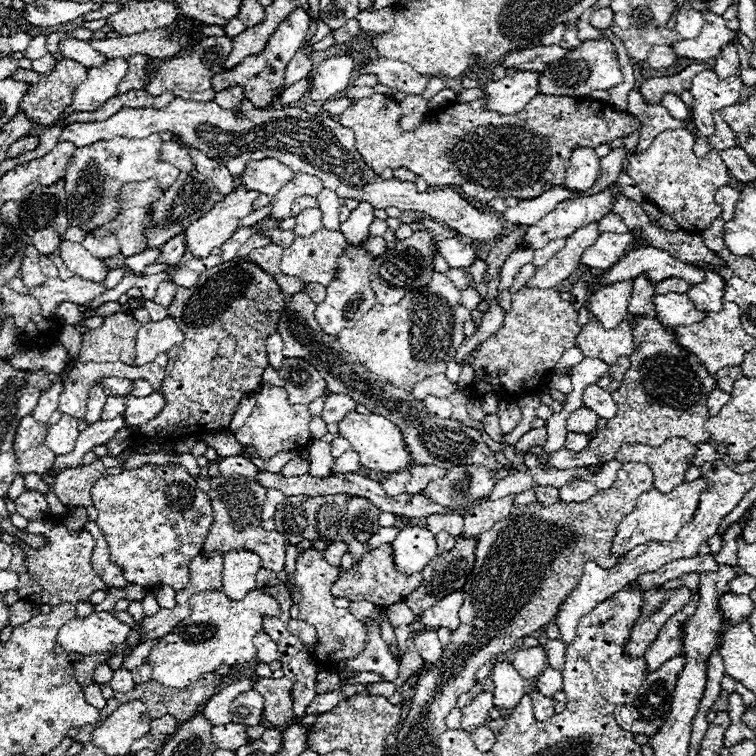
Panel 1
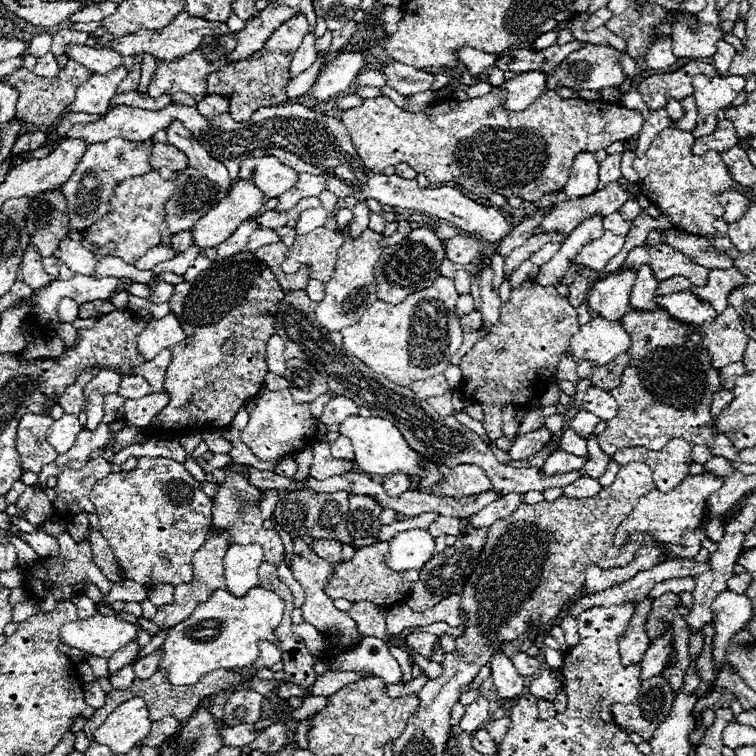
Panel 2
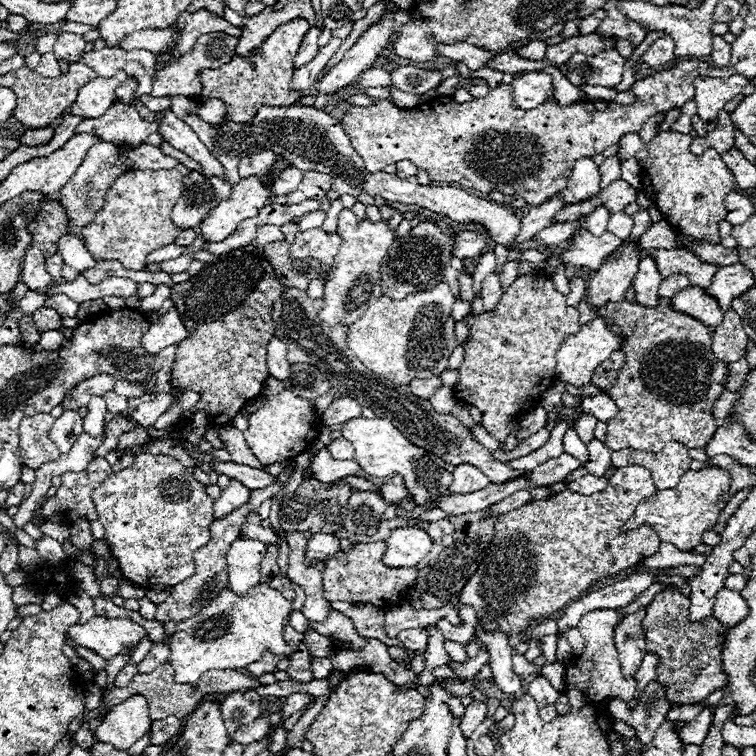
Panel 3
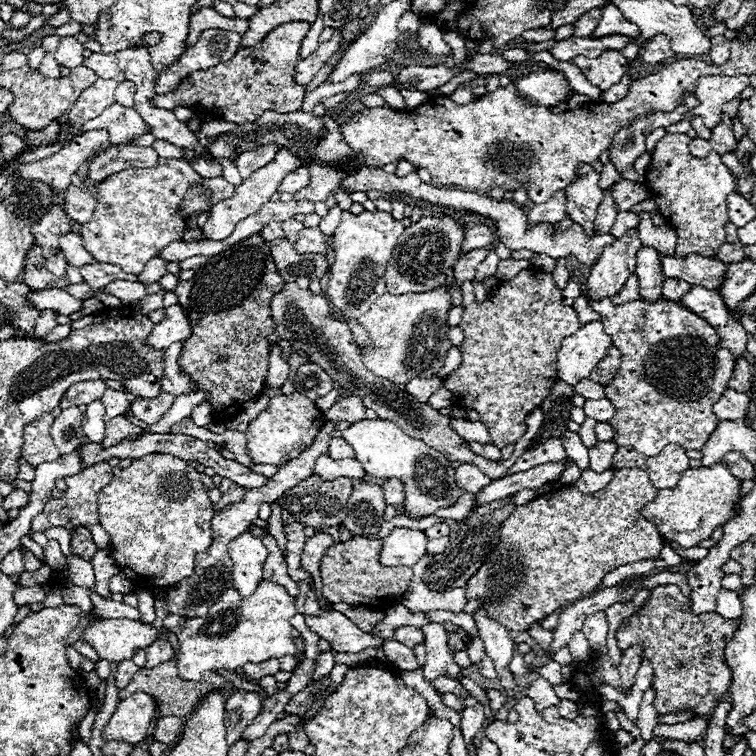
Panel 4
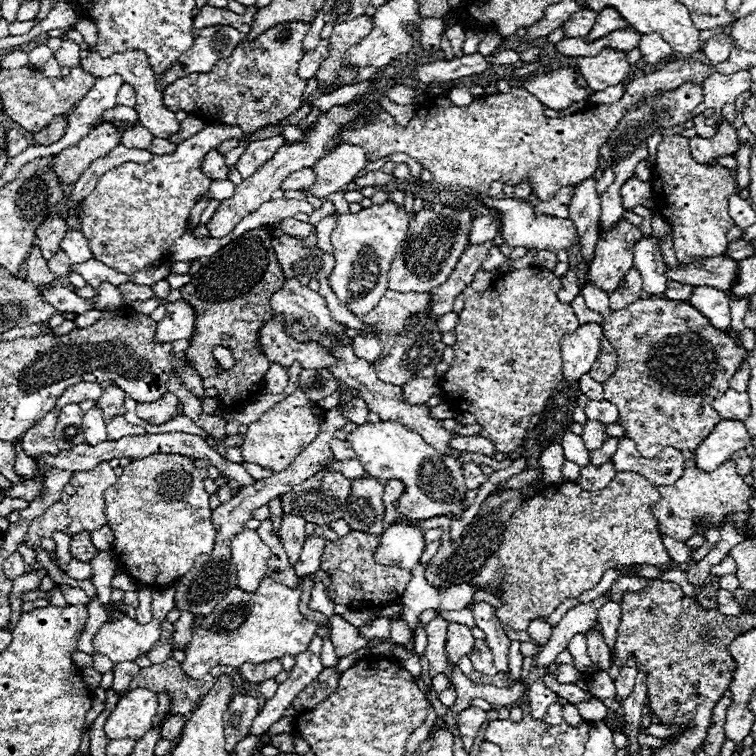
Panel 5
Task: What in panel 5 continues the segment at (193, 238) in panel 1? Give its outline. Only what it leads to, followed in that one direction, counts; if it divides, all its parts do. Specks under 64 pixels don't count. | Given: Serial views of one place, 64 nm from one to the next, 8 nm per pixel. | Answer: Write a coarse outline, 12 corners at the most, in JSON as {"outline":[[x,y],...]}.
{"outline":[[364,104],[334,106],[306,140],[284,144],[206,224],[224,238],[300,168],[314,166]]}

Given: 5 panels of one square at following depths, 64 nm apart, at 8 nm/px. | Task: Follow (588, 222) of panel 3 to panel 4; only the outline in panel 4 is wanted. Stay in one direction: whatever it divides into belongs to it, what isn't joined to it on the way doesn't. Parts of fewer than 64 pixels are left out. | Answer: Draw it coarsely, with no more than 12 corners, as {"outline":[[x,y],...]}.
{"outline":[[604,190],[594,234],[606,234],[616,220],[616,206]]}

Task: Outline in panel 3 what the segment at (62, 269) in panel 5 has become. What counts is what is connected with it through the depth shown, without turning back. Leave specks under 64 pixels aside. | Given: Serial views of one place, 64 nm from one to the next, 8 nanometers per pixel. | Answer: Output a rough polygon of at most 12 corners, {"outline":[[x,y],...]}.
{"outline":[[60,254],[46,258],[46,270],[52,278],[62,276],[64,260]]}

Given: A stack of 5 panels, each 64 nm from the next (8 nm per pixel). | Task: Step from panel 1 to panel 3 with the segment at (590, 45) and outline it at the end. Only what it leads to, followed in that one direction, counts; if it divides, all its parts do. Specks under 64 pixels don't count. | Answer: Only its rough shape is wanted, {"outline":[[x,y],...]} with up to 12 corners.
{"outline":[[614,48],[566,62],[574,86],[614,88],[626,60]]}

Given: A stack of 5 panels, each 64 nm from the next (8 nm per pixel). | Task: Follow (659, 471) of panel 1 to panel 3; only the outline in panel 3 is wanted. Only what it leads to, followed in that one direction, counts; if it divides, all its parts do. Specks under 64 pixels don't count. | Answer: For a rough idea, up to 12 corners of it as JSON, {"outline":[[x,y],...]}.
{"outline":[[682,442],[648,454],[632,448],[612,452],[612,466],[640,464],[658,490],[674,488],[690,470]]}

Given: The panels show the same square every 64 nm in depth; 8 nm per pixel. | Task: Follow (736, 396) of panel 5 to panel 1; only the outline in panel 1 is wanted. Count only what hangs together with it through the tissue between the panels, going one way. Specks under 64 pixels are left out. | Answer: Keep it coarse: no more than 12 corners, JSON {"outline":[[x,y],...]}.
{"outline":[[722,390],[708,394],[708,412],[716,416],[728,400],[730,394]]}

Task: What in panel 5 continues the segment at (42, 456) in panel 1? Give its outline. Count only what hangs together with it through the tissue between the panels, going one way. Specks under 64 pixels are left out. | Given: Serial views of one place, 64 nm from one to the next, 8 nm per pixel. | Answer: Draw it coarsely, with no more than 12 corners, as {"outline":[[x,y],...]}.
{"outline":[[48,412],[26,430],[22,450],[36,460],[60,452],[54,440],[56,420]]}

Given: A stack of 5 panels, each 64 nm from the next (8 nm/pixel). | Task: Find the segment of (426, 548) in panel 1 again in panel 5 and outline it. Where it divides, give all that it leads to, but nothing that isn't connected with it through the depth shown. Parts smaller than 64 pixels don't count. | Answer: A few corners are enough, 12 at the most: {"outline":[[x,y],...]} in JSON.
{"outline":[[390,526],[376,562],[412,570],[426,540],[420,528]]}

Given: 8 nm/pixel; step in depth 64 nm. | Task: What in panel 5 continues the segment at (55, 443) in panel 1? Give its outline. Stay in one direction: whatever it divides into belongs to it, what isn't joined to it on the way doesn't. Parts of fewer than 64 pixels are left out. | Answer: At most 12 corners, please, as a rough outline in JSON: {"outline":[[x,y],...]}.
{"outline":[[78,404],[60,410],[54,438],[60,450],[84,442]]}

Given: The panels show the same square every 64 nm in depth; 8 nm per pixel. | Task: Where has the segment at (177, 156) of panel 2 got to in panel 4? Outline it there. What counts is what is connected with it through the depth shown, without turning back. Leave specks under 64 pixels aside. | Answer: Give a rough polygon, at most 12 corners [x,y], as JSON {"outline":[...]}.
{"outline":[[134,144],[110,146],[94,158],[88,182],[128,166],[152,168],[158,152]]}

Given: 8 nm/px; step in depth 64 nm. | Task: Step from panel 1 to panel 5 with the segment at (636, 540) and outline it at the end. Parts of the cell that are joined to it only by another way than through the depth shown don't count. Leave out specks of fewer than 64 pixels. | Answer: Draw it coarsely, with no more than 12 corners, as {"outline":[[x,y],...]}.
{"outline":[[732,460],[660,486],[658,530],[678,542],[748,512]]}

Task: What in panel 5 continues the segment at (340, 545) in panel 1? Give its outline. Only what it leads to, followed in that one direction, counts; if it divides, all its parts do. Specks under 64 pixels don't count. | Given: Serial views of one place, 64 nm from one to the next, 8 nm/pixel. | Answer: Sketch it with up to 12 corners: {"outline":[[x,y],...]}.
{"outline":[[308,536],[296,576],[316,574],[320,570],[328,540]]}

